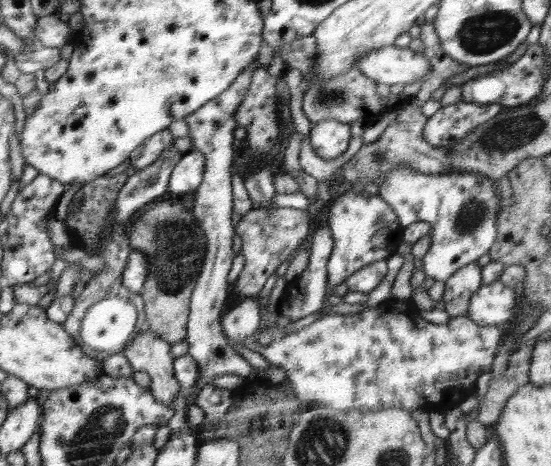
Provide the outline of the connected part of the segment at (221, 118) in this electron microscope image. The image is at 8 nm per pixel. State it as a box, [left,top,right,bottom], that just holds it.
[183,58,260,410]

